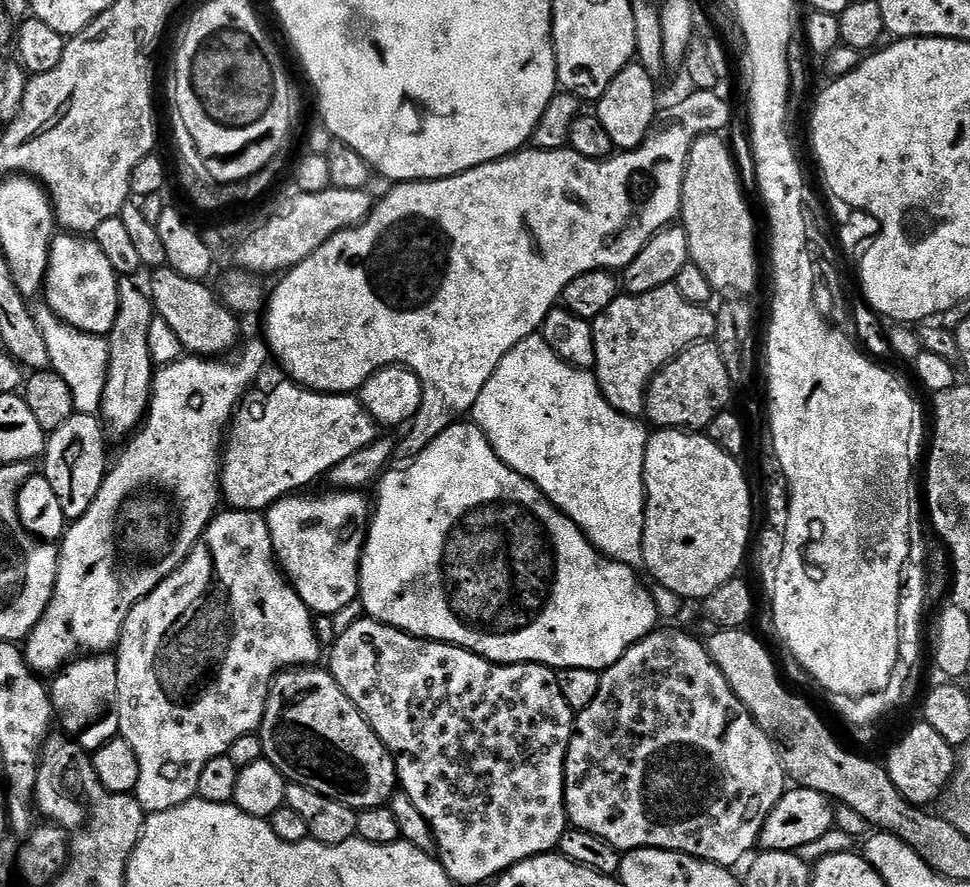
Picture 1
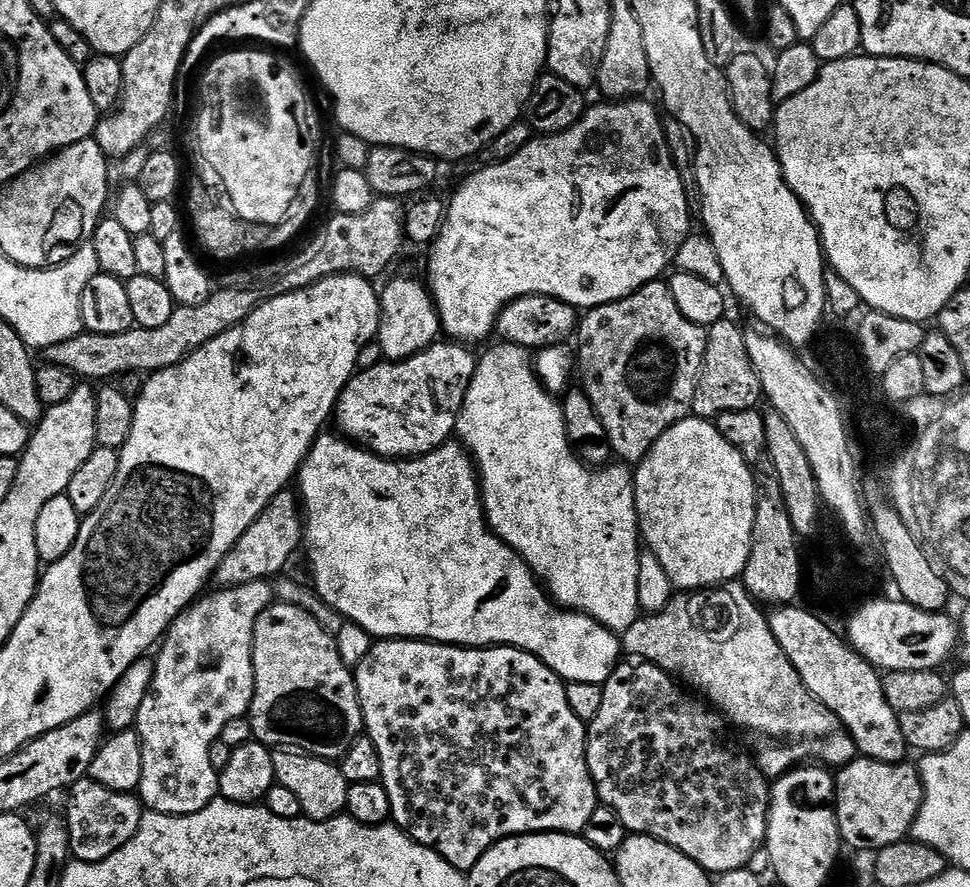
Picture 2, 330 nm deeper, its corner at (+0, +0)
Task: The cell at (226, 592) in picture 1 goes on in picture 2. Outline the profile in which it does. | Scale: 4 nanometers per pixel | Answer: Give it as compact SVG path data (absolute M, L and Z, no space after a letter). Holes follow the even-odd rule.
M252 583L247 587L237 587L233 590L225 591L222 595L225 596L212 596L209 600L201 599L199 602L193 603L183 615L177 617L175 624L167 631L167 635L164 636L158 648L160 657L155 657L154 660L152 690L142 702L142 706L138 710L138 718L134 725L134 731L140 737L142 768L144 770L144 777L138 789L138 796L145 809L151 810L153 808L156 811L153 813L159 814L164 818L191 818L197 816L200 812L205 812L214 803L218 796L218 776L214 772L213 767L210 766L210 748L219 741L222 730L230 722L245 719L252 710L252 696L256 692L254 662L252 661L252 631L260 613L269 607L270 601L273 599L273 589L265 586L263 583Z

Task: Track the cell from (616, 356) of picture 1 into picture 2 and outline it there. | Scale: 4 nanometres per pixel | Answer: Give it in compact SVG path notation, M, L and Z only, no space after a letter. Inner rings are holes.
M663 279L651 280L646 286L642 286L634 294L630 294L626 298L616 300L613 304L603 304L597 308L589 308L583 313L582 319L578 324L578 341L580 340L580 356L578 352L578 376L584 379L582 391L588 395L589 401L592 403L597 418L605 428L608 436L611 451L621 456L629 465L635 466L644 459L644 455L654 446L654 442L658 442L658 438L662 438L662 434L670 426L674 426L678 421L685 419L689 415L690 405L696 388L700 385L700 372L704 369L704 355L706 354L706 346L708 345L708 333L705 329L699 328L694 322L690 322L678 310L678 304L674 302L674 296L670 294L667 283Z

